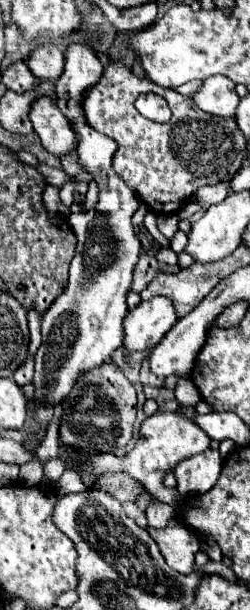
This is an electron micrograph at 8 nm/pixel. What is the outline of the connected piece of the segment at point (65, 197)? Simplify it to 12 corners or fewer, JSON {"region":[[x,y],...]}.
{"region":[[65,183],[61,201],[71,205],[77,189],[87,189],[87,183]]}

